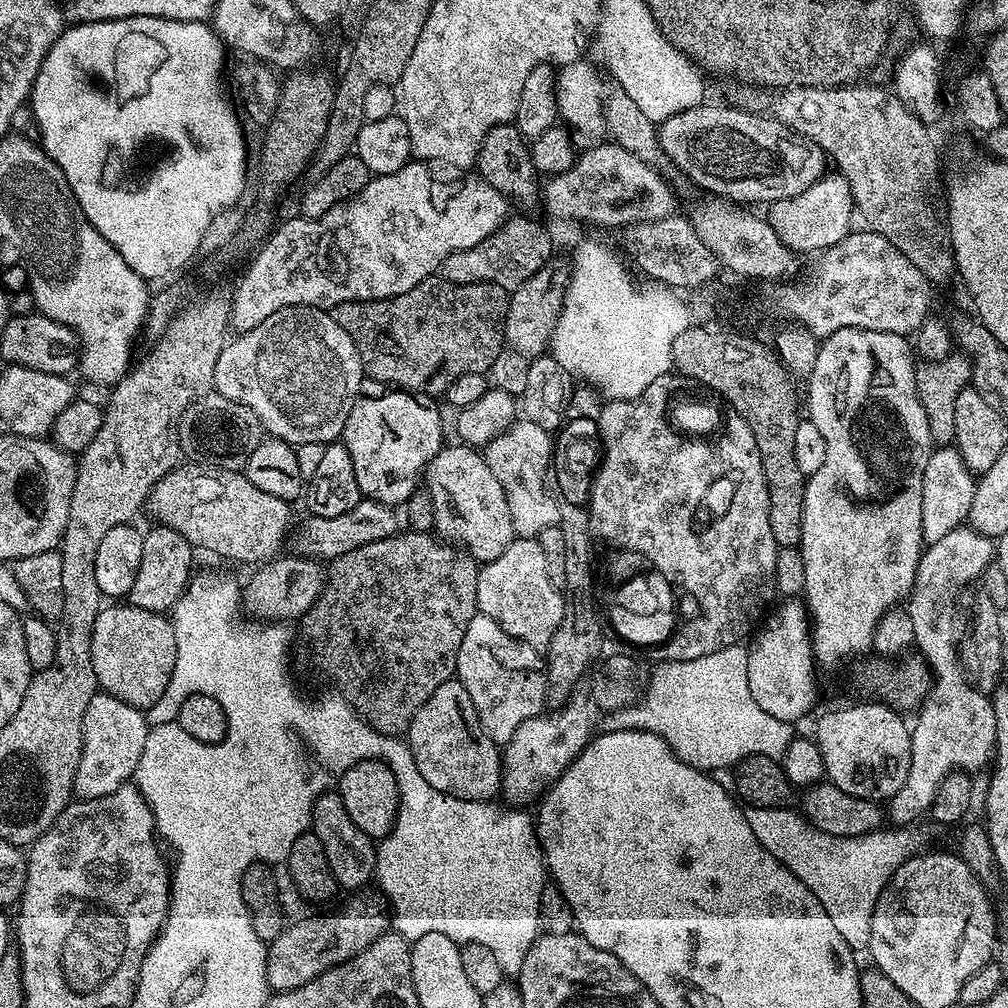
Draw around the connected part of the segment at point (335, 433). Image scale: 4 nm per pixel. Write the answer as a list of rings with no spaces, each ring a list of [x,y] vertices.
[[[286,306],[282,310],[270,314],[270,318],[266,318],[266,322],[258,322],[258,326],[254,326],[254,330],[233,335],[225,343],[222,354],[218,354],[218,366],[214,366],[215,391],[234,402],[242,402],[242,406],[250,406],[250,410],[254,410],[254,414],[258,414],[264,431],[269,437],[284,440],[293,446],[304,443],[320,443],[327,446],[339,441],[344,434],[346,418],[350,414],[357,396],[361,395],[360,383],[365,383],[365,380],[364,367],[358,358],[358,350],[354,346],[350,334],[346,334],[346,330],[342,330],[342,326],[338,326],[331,311],[314,306]]]

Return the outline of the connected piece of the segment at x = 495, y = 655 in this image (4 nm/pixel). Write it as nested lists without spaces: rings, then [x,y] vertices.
[[[477,614],[470,626],[466,626],[462,646],[458,646],[456,676],[462,686],[466,686],[466,694],[470,694],[484,735],[491,743],[507,744],[526,718],[545,711],[544,704],[549,703],[545,668],[545,661],[537,649],[506,634],[494,618]]]

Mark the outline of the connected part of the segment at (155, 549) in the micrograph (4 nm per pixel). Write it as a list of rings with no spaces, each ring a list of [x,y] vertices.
[[[163,526],[152,527],[156,528],[144,532],[142,566],[138,566],[138,578],[134,578],[134,586],[130,586],[126,600],[127,603],[142,610],[168,614],[180,601],[180,595],[190,583],[190,577],[194,572],[192,569],[194,549],[189,540],[178,534],[178,530]]]

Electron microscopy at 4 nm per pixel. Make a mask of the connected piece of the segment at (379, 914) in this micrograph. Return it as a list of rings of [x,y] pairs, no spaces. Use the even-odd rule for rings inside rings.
[[[364,894],[353,895],[356,897],[354,897],[345,908],[338,909],[333,916],[312,916],[309,920],[298,921],[297,924],[289,923],[281,930],[281,933],[268,944],[268,953],[266,954],[266,978],[268,979],[269,989],[271,989],[273,993],[289,992],[290,990],[298,990],[298,986],[306,986],[306,982],[318,978],[318,974],[322,974],[326,970],[330,970],[334,966],[338,966],[342,962],[354,958],[362,950],[366,950],[366,946],[370,946],[370,942],[374,942],[378,939],[383,932],[389,931],[390,909],[383,895],[360,895]]]

